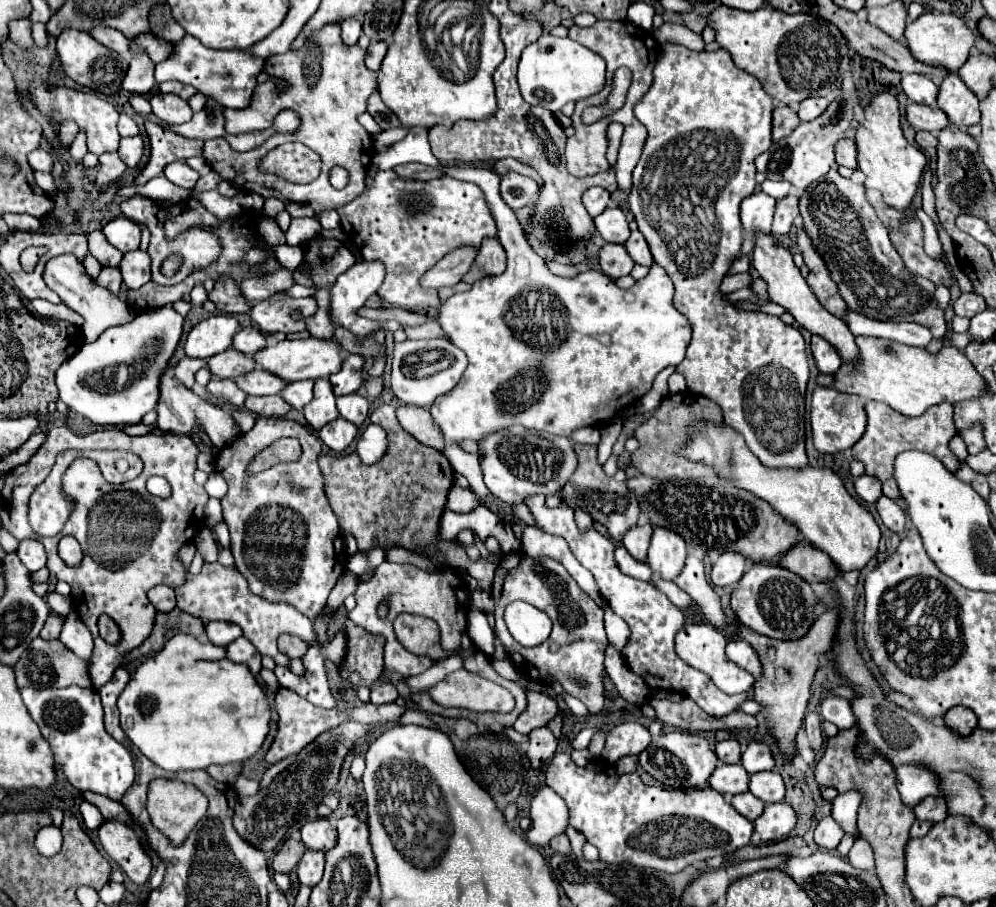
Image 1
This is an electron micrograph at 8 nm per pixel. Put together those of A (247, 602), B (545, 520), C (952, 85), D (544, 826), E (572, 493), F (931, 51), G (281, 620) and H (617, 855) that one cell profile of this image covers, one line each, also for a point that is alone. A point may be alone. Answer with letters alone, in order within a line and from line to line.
A G
B
C
D
E
F
H

